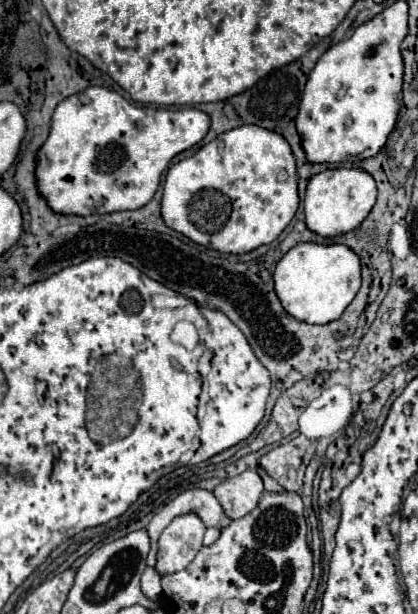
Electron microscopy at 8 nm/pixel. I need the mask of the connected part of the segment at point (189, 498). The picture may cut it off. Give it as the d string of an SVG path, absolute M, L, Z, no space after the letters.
M185 490L185 494L179 494L175 500L171 500L169 504L163 506L163 510L159 510L151 524L147 526L149 536L151 536L151 552L146 558L146 564L150 567L155 567L155 556L158 552L159 534L171 524L173 518L183 516L187 512L195 512L205 526L213 526L213 528L223 528L227 526L231 520L225 516L221 504L217 502L217 498L207 492L207 490Z

